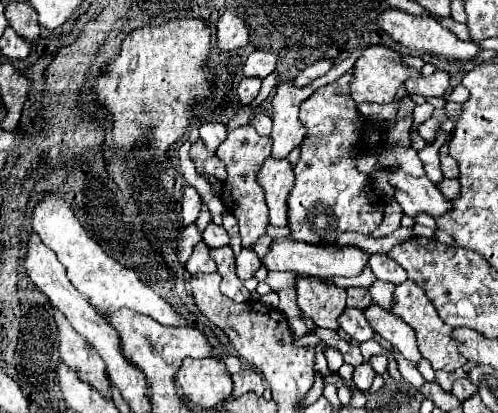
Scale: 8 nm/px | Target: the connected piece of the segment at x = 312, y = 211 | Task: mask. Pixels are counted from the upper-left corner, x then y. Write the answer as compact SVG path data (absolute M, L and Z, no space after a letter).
M347 72L339 80L319 88L311 94L309 100L301 104L299 118L307 128L307 140L301 148L301 158L295 166L295 186L289 192L289 228L295 240L303 240L309 244L333 242L341 232L353 230L361 234L371 234L383 222L381 200L373 194L371 178L357 170L357 154L359 140L367 140L369 132L363 128L365 120L359 116L359 110L349 94L349 82L353 82L353 74Z

